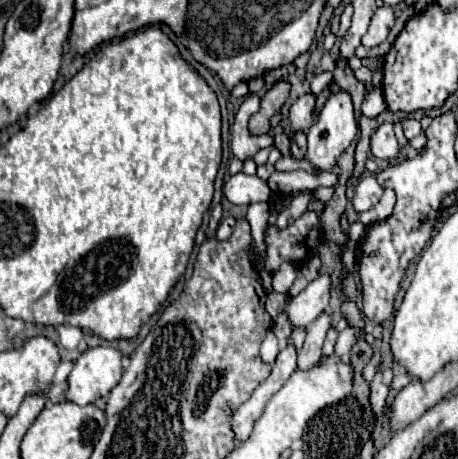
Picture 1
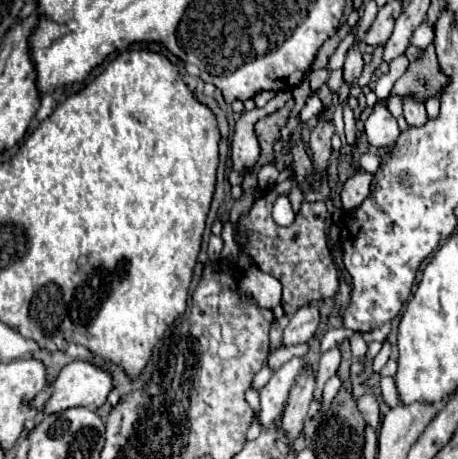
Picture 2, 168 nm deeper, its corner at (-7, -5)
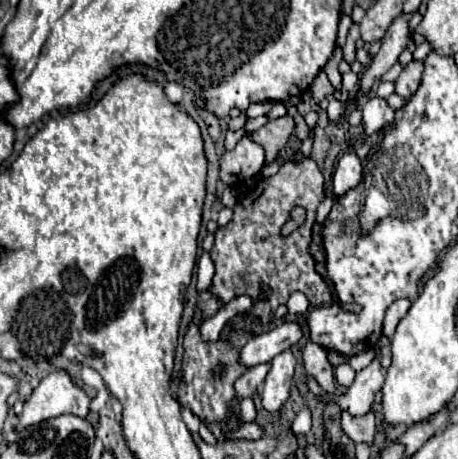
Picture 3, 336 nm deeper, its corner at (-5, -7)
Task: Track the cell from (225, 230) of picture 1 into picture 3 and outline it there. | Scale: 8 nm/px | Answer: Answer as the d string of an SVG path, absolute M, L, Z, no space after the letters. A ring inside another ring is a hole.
M202 253L200 261L198 261L198 285L196 285L198 291L208 289L212 283L212 277L214 277L214 263L208 253Z

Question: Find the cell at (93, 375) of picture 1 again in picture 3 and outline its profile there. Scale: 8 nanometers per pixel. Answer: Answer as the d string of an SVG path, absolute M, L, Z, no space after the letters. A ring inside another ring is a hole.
M54 371L40 381L34 393L26 399L24 411L18 417L16 429L26 429L34 423L72 413L86 417L90 413L90 397L78 387L68 371Z

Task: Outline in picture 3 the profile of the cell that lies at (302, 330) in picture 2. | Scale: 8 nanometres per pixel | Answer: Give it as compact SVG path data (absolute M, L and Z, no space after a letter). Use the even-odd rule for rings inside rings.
M296 321L282 323L276 329L250 339L240 353L240 361L246 367L254 367L258 363L268 363L278 353L288 351L292 345L296 345L302 339L302 335L304 335L304 329L300 323L296 323Z

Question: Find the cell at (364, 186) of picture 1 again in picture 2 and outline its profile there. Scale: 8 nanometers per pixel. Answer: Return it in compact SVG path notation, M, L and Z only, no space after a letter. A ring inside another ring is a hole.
M356 169L354 175L344 181L340 191L344 211L354 209L356 205L360 205L360 201L364 201L370 195L370 183L372 183L372 173L364 169Z

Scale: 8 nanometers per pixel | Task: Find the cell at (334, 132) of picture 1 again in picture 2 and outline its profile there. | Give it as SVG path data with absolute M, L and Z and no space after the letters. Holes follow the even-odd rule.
M354 47L354 49L346 55L346 63L344 63L344 81L348 81L348 83L354 85L354 79L362 73L362 67L364 67L362 55L360 55L360 51Z

